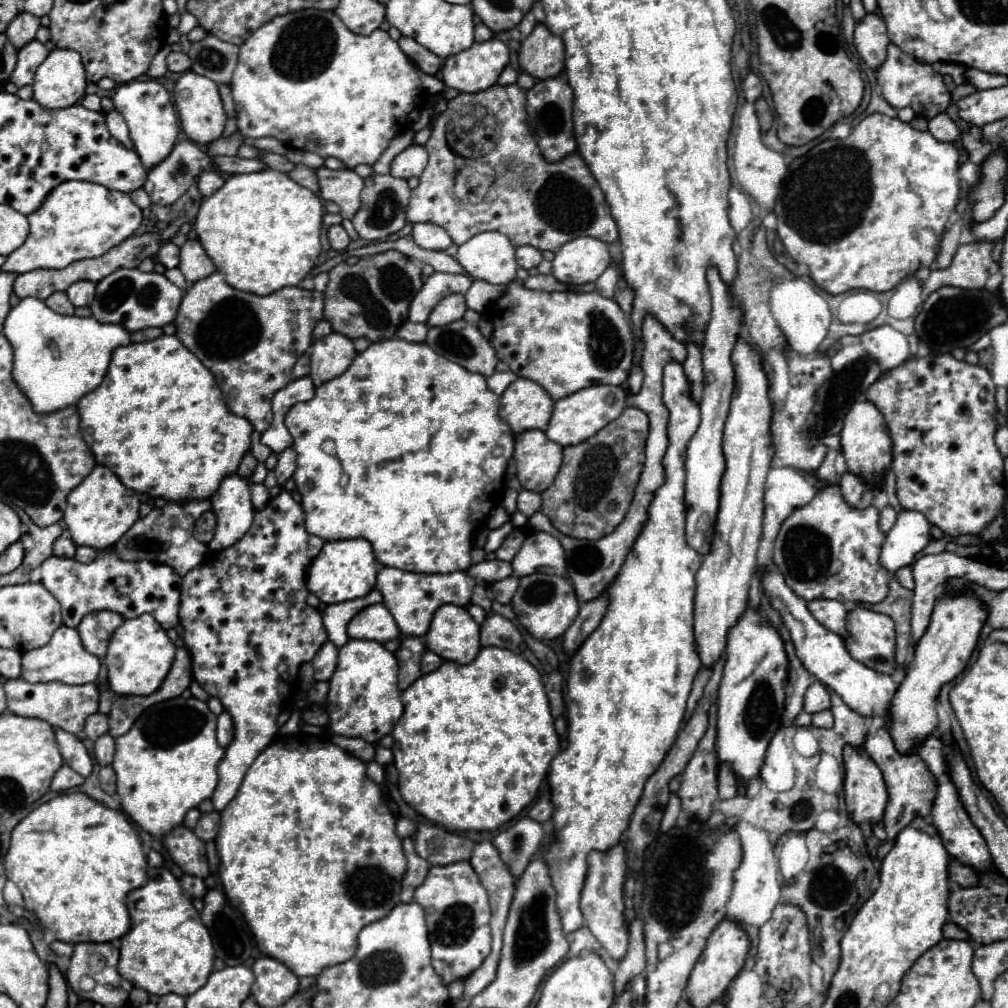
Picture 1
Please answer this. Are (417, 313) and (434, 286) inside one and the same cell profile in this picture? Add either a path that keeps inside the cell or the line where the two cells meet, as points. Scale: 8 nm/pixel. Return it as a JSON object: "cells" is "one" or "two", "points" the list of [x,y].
{"cells":"one","points":[[416,306]]}

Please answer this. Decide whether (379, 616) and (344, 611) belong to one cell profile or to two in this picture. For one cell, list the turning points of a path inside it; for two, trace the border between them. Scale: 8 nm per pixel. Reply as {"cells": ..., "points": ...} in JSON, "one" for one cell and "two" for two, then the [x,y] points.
{"cells":"two","points":[[349,639],[347,627],[351,619],[359,611],[364,610],[364,608],[372,606],[372,604],[383,603]]}

